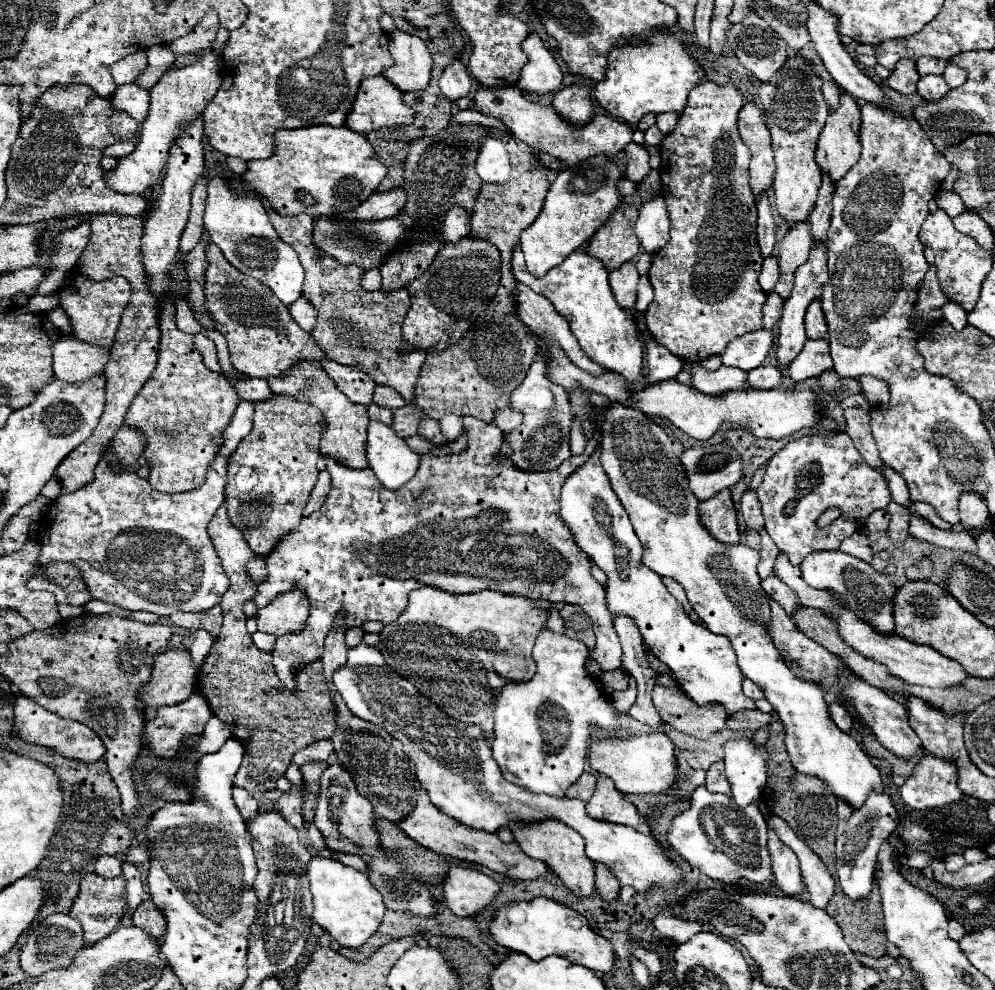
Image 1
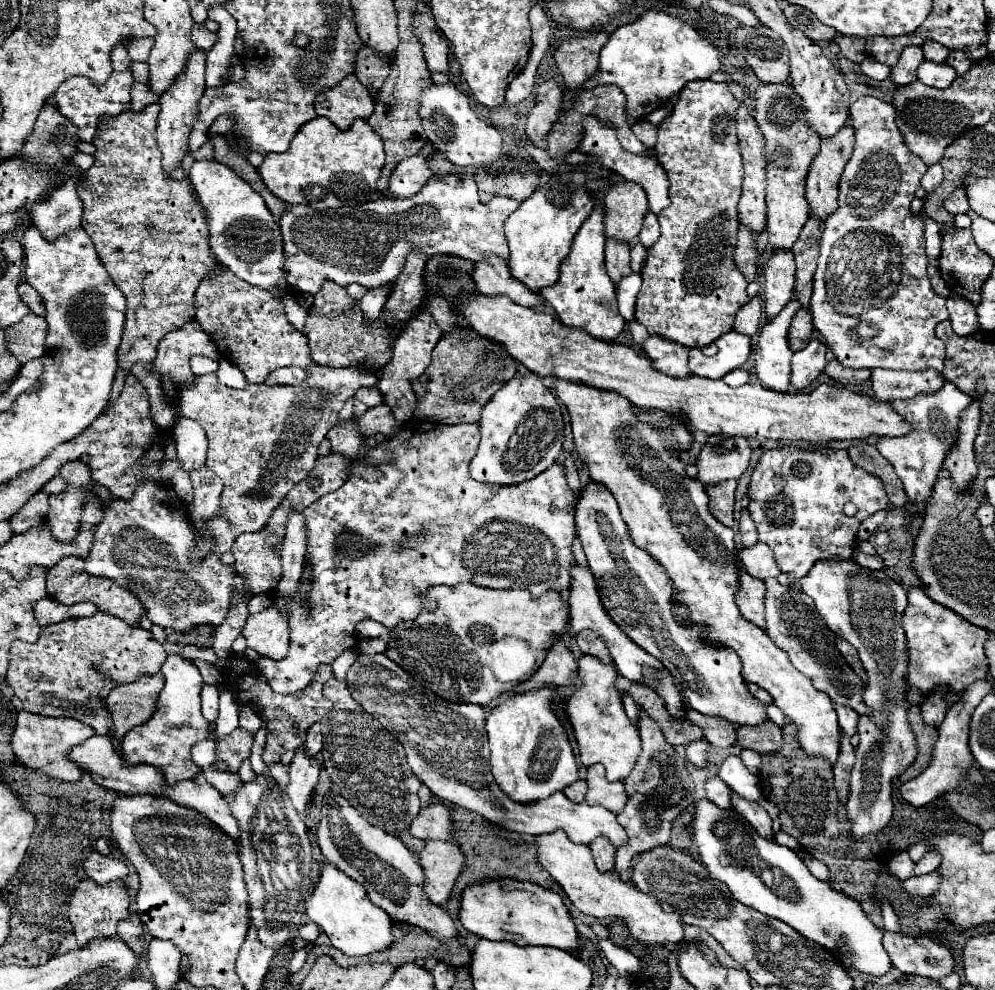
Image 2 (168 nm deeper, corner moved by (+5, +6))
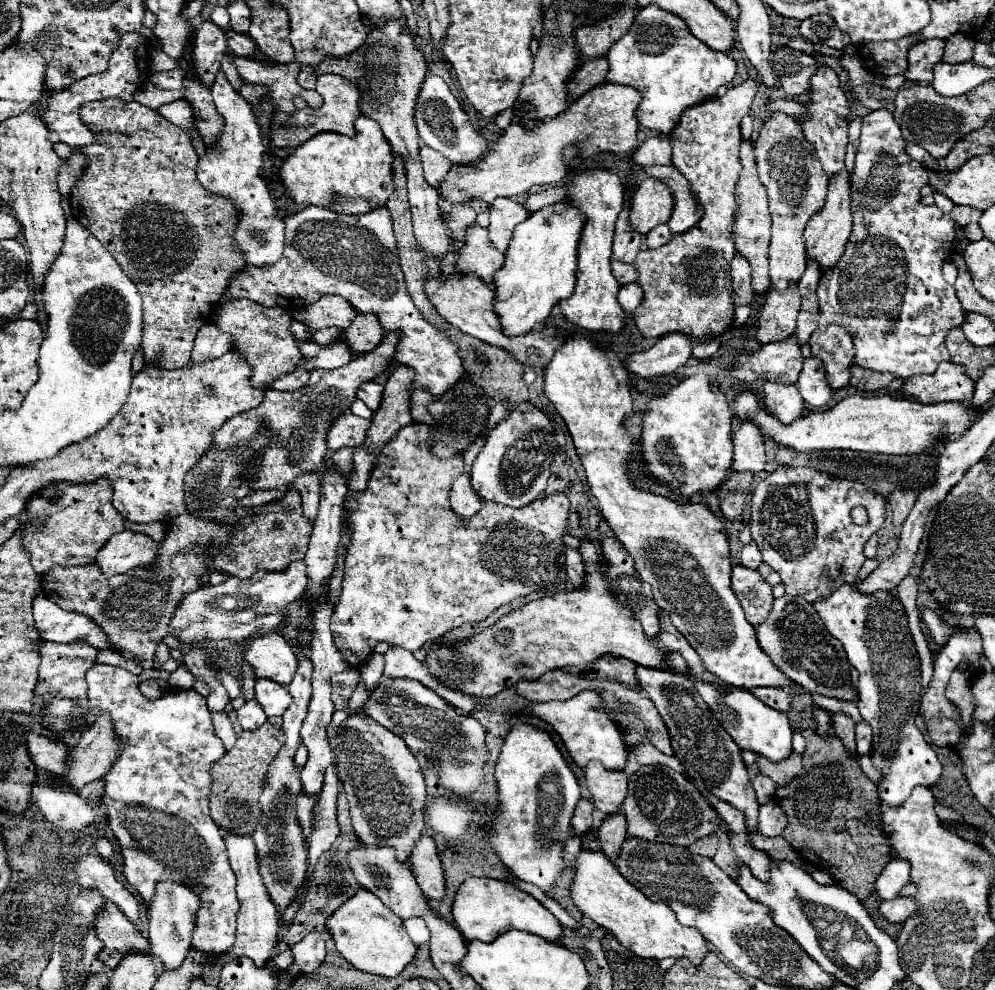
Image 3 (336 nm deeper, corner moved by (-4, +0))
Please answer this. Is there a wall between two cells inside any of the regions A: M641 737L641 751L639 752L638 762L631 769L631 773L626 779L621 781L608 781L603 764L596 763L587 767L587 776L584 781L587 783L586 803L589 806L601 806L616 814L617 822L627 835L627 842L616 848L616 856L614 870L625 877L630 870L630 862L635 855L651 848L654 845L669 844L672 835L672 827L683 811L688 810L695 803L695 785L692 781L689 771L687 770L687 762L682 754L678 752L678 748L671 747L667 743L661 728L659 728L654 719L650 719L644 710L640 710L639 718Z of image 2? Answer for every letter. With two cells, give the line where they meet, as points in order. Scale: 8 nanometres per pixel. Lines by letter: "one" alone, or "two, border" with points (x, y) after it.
A: two, border (622, 781), (626, 794), (626, 803), (616, 814)

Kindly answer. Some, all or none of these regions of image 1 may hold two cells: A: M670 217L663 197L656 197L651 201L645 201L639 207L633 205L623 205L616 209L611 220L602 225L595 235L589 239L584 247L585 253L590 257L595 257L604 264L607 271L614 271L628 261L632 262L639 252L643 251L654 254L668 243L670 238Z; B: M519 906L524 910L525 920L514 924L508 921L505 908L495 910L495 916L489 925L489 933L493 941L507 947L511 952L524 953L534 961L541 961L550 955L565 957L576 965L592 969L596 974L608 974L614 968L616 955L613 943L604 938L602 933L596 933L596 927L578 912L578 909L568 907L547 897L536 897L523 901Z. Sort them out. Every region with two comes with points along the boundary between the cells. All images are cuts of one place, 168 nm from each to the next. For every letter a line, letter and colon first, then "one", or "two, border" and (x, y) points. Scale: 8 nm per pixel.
A: two, border (639, 209), (633, 225), (633, 231), (642, 250)
B: one

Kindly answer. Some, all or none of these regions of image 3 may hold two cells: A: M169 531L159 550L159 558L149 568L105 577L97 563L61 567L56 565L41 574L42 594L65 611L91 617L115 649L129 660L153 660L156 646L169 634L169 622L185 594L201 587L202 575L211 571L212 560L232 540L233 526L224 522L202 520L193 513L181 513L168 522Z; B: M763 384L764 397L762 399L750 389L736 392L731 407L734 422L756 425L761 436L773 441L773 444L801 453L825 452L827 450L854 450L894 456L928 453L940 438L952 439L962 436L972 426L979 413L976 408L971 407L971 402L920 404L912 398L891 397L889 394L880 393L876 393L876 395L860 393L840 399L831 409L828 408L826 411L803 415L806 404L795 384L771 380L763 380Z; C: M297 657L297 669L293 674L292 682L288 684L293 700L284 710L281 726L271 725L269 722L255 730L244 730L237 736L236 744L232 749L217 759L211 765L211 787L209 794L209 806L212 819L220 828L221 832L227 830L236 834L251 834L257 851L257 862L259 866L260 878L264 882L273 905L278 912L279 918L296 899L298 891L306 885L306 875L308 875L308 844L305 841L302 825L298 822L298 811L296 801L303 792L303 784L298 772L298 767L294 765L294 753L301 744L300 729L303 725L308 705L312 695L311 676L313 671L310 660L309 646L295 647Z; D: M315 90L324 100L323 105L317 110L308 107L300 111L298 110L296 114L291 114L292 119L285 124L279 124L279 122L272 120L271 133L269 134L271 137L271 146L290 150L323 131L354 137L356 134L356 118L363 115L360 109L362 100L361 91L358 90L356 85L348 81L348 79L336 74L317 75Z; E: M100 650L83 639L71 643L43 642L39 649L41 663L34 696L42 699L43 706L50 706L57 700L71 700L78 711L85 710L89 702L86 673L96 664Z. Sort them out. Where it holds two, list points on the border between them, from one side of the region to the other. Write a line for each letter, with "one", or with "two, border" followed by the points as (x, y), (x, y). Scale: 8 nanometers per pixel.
A: one
B: two, border (762, 399), (761, 401), (785, 423), (802, 414)
C: two, border (281, 726), (284, 734), (283, 743), (264, 773), (258, 797), (260, 814), (251, 834)
D: one
E: one

